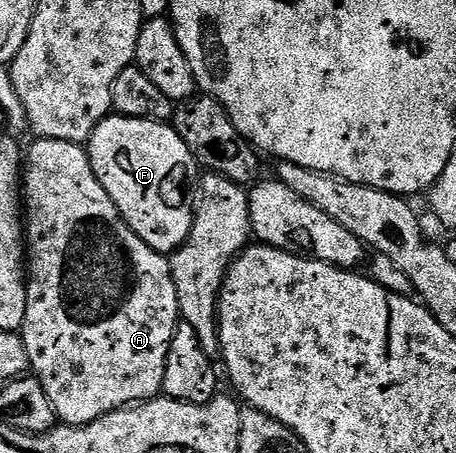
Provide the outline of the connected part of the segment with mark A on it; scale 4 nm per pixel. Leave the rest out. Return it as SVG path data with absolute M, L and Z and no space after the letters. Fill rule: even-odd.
M36 138L33 146L26 150L26 161L22 166L22 206L26 211L26 277L28 295L26 296L26 320L22 337L26 344L26 356L31 373L42 384L57 419L65 426L85 426L115 410L150 402L164 389L166 360L170 352L172 337L182 319L178 308L178 292L174 288L172 263L165 255L159 254L150 244L146 244L135 234L118 212L114 200L98 184L94 168L88 159L87 149L81 143L66 140Z

